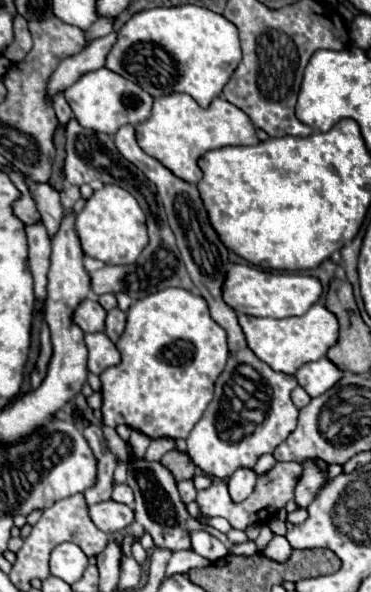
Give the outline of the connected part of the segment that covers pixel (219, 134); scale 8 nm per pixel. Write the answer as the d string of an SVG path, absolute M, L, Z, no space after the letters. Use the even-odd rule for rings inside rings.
M169 94L161 96L153 104L151 118L137 124L137 140L139 146L149 154L155 156L163 166L167 166L175 176L197 184L203 178L197 160L207 152L223 146L249 146L257 144L255 126L251 124L249 116L233 106L223 98L215 98L209 108L199 108L199 104L189 94Z

